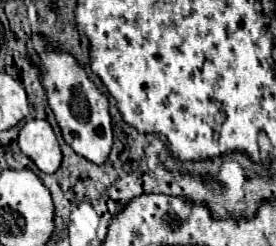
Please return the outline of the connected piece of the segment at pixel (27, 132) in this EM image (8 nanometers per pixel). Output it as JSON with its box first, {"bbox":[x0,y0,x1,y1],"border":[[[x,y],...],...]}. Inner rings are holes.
{"bbox":[18,120,62,174],"border":[[[28,120],[18,136],[20,150],[32,158],[40,172],[54,174],[60,168],[62,152],[52,126],[46,120]]]}

